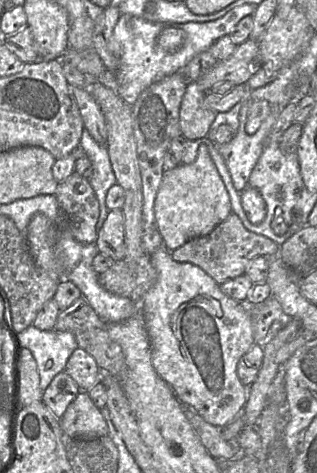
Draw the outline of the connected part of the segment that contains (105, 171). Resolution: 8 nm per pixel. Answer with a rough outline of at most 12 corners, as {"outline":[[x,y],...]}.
{"outline":[[83,128],[79,147],[92,163],[88,182],[99,203],[98,232],[116,183],[107,146]]}

